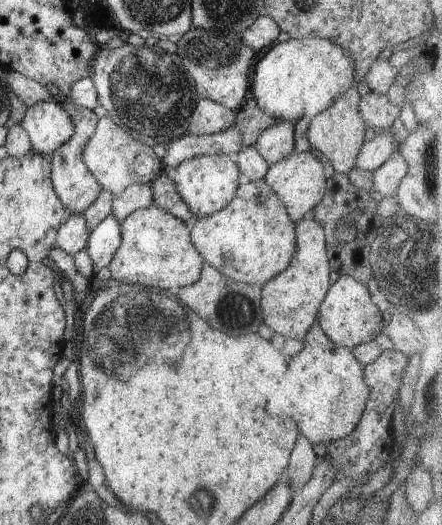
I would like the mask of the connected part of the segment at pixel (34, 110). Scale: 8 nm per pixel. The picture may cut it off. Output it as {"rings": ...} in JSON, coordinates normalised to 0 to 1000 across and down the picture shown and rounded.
{"rings":[[[109,190],[61,204],[45,238],[66,257],[72,288],[113,297],[170,251],[165,230],[133,194]]]}

